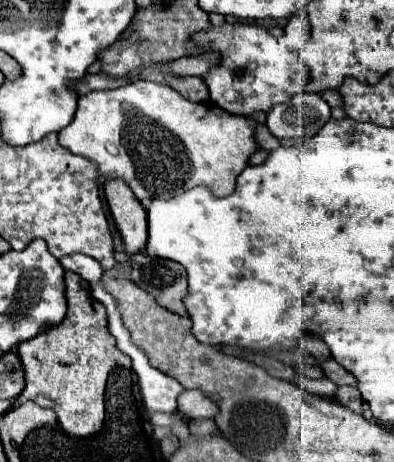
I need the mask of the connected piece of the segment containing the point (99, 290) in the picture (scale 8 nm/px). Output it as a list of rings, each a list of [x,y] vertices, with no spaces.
[[[102,280],[94,286],[92,296],[94,296],[98,302],[102,302],[102,304],[106,306],[106,310],[108,310],[108,326],[110,326],[110,332],[112,332],[112,336],[116,338],[118,348],[120,348],[124,354],[128,354],[128,356],[132,358],[132,368],[134,368],[134,372],[138,374],[138,382],[140,382],[140,388],[142,388],[142,400],[144,400],[144,404],[146,404],[146,408],[148,408],[150,412],[174,412],[174,410],[176,410],[176,398],[184,392],[184,386],[178,384],[178,380],[174,380],[172,376],[168,376],[168,374],[156,370],[156,368],[150,364],[150,360],[148,360],[148,356],[144,354],[144,350],[132,342],[130,332],[126,332],[126,326],[124,326],[124,322],[122,322],[118,304],[116,304],[116,300],[108,294],[108,290],[106,290],[104,284],[102,284]]]

